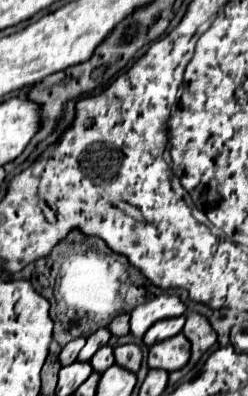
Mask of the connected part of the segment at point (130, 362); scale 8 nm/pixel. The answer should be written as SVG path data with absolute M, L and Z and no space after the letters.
M136 344L116 346L114 358L116 358L116 364L120 364L122 368L128 368L130 372L138 372L140 362L142 362L142 350Z

